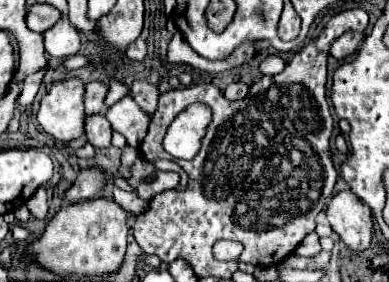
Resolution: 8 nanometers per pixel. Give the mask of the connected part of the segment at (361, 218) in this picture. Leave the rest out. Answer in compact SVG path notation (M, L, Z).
M351 189L333 195L325 213L333 231L349 249L363 251L369 247L373 237L373 215L369 205L365 205Z

